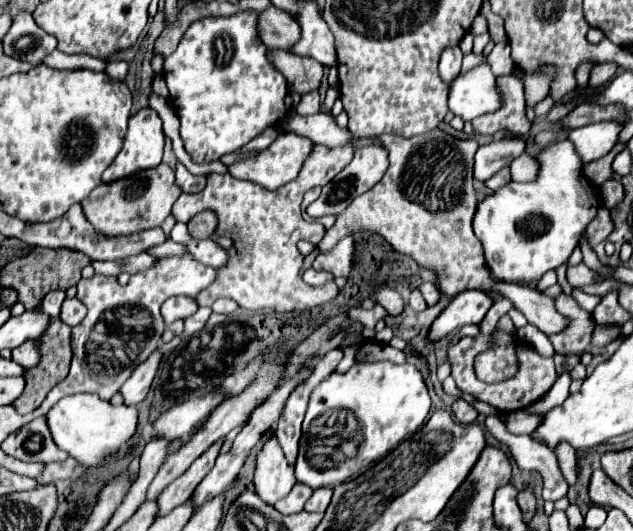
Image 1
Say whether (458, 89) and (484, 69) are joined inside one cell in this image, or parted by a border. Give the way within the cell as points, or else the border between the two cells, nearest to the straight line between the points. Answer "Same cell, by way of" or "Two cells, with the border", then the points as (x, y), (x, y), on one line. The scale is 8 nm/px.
Same cell, by way of (471, 82)

